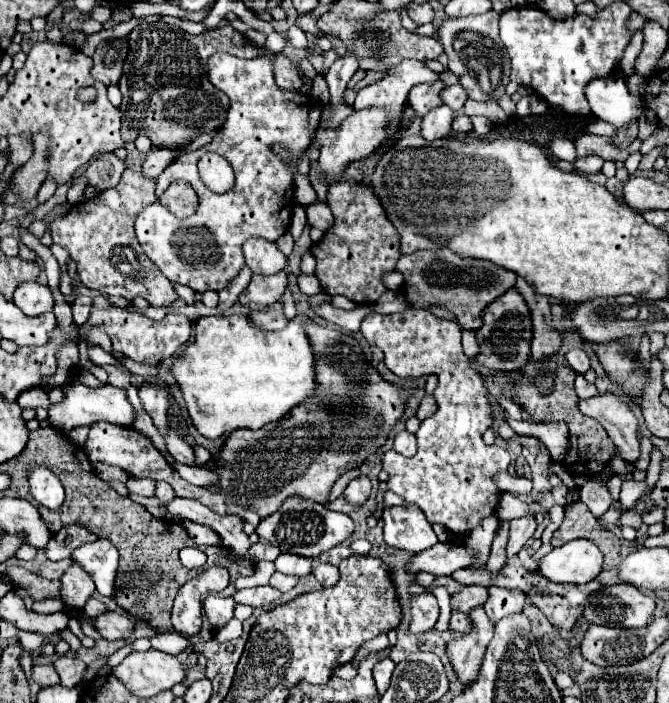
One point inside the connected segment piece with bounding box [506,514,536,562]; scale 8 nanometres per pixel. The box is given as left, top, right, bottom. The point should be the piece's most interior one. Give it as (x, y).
(521, 530)

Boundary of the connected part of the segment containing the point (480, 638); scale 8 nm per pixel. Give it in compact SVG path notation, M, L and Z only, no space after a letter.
M482 606L472 608L468 616L472 622L472 628L466 634L460 634L458 638L450 640L446 650L462 684L470 684L472 680L476 680L480 660L494 634L494 624L488 620Z

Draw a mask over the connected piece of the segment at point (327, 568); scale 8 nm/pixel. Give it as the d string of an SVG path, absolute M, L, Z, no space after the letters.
M320 562L314 570L312 570L312 574L314 574L314 578L322 584L322 586L334 586L336 582L338 582L338 578L340 578L340 572L338 572L338 568L336 566L332 566L332 564L328 564L328 562Z

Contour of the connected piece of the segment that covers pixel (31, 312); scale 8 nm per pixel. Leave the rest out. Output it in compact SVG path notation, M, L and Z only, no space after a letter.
M24 282L14 292L14 304L28 316L38 316L50 312L54 306L54 296L50 286L40 282Z

